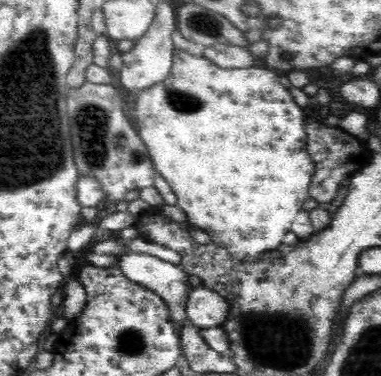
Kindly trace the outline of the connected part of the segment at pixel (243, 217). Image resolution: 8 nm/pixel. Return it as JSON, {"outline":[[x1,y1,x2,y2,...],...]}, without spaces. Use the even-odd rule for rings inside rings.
{"outline":[[175,49,169,76,161,84,141,91,131,110,131,113,137,117,138,137,146,145,157,173,169,183,176,197,172,203,183,209,189,227,202,229,209,235,210,242,219,247,227,247,229,253,235,253,235,255,257,255,263,251,277,249,279,243,283,241,283,235,292,230,297,214,303,210,303,203,311,198,309,189,312,186,315,164,307,151,308,135,305,129,307,117,303,115,302,107,293,103,293,96,289,91,277,83,277,77,269,68,261,69,261,67,251,66,246,69,221,69,205,57,197,57,182,49]]}

